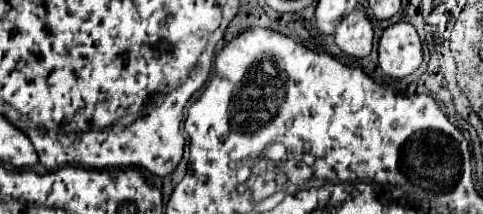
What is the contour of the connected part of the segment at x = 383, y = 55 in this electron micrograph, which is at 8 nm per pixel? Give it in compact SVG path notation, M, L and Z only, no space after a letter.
M410 22L390 24L380 38L378 60L380 68L394 78L404 78L412 74L424 58L422 42L416 28Z

